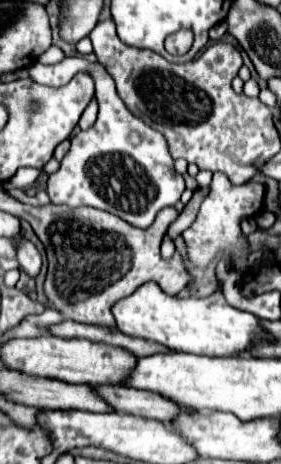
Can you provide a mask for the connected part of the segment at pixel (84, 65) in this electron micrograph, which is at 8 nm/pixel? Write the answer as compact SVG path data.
M64 58L54 66L44 66L40 62L30 66L30 78L48 86L62 86L76 72L92 72L94 76L96 100L100 106L98 120L90 130L72 138L72 148L64 156L60 170L50 174L46 192L54 204L68 204L70 208L92 206L136 228L148 228L162 208L174 206L180 200L184 178L174 170L174 160L164 136L126 108L116 92L112 76L102 64L92 64L84 58Z

